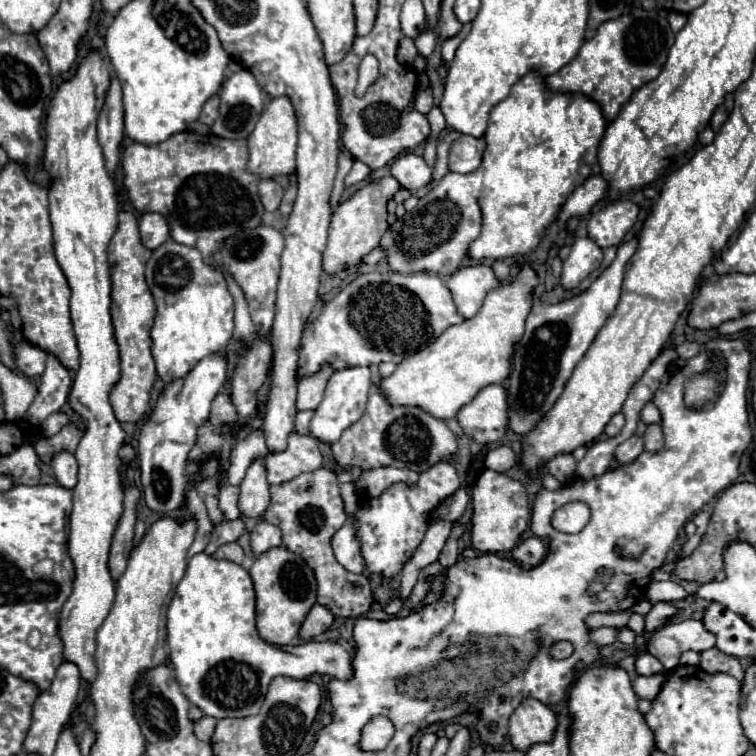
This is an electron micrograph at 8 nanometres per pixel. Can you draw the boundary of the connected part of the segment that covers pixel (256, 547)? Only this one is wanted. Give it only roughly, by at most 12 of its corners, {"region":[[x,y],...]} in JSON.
{"region":[[266,520],[250,532],[256,556],[282,546],[282,532]]}

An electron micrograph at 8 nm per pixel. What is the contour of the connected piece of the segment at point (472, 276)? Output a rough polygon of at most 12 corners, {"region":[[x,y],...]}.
{"region":[[472,264],[446,278],[458,312],[472,318],[500,286],[490,266]]}

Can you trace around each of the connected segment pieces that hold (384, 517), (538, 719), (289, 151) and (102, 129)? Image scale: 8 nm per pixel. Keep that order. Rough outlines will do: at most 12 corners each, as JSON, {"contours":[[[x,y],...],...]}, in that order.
{"contours":[[[448,462],[354,516],[366,568],[396,576],[458,488]],[[526,698],[510,716],[516,750],[550,742],[556,714]],[[286,96],[272,98],[248,136],[248,170],[296,170],[298,122]],[[116,76],[98,114],[98,142],[114,174],[124,136],[122,88]]]}

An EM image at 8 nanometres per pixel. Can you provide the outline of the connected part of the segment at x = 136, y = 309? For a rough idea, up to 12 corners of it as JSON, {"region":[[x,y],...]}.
{"region":[[120,208],[108,248],[112,324],[122,378],[110,392],[120,422],[150,406],[152,252]]}

